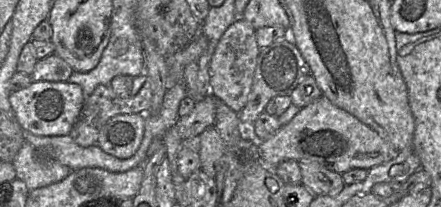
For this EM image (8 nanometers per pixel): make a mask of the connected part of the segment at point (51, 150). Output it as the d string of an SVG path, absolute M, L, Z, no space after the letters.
M23 130L23 136L25 141L29 142L37 151L52 157L72 171L85 167L97 167L115 173L126 172L143 165L147 159L149 146L155 138L151 132L146 131L136 153L130 158L119 159L104 152L97 145L80 146L70 135L35 135Z

